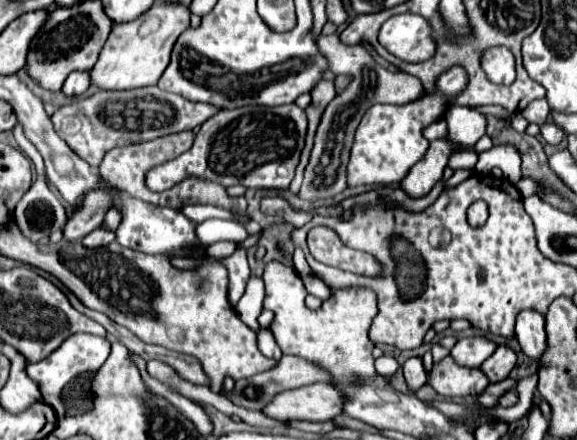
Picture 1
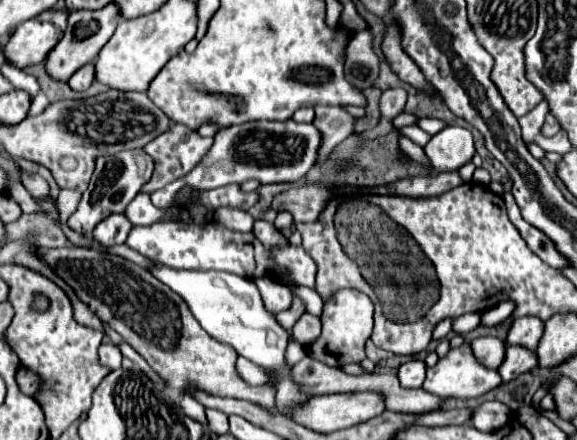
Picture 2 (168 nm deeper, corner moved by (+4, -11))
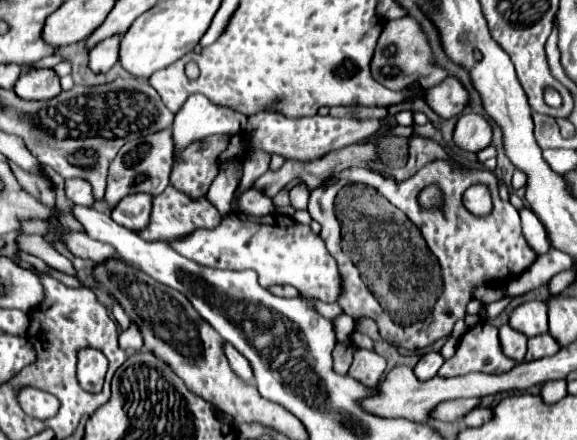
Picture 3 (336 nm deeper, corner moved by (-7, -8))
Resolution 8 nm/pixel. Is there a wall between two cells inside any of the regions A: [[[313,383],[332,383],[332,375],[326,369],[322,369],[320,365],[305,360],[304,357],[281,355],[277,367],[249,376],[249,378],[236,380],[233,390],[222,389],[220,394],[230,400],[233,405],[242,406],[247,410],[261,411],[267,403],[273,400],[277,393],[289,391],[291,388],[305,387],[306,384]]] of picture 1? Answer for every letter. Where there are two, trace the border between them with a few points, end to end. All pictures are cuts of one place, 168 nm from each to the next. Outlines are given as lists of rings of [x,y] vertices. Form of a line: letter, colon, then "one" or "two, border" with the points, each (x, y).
A: one

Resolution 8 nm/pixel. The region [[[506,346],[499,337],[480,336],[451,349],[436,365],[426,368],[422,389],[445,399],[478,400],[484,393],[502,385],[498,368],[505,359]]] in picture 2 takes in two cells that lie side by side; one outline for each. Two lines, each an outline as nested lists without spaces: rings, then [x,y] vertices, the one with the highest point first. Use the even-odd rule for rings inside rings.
[[[480,336],[478,339],[473,339],[470,345],[475,358],[485,367],[498,369],[503,364],[507,344],[499,337]]]
[[[465,342],[460,347],[451,349],[443,358],[439,358],[433,367],[426,368],[422,389],[445,399],[478,400],[484,393],[501,385],[502,378],[498,369],[490,369],[479,363],[470,342]]]

